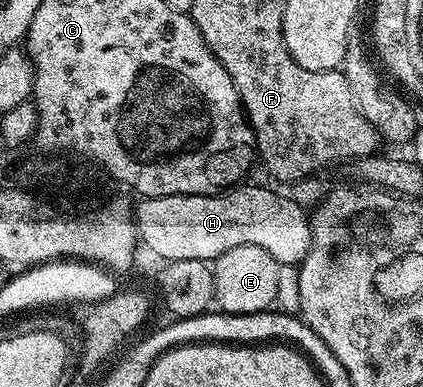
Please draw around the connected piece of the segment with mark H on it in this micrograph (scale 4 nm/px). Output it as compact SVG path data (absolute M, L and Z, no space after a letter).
M258 184L235 186L216 196L156 196L142 198L137 202L136 223L139 241L150 252L155 252L162 262L174 260L214 261L224 250L232 250L232 246L251 244L260 246L260 250L268 250L279 266L302 263L310 248L310 221L307 209L288 198L278 197L273 187L261 188Z

